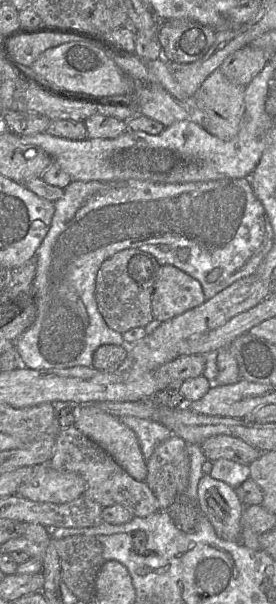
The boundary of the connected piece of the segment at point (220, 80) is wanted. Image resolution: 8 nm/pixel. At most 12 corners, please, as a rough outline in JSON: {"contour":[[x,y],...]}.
{"contour":[[220,69],[193,95],[202,127],[222,140],[239,132],[245,87]]}

